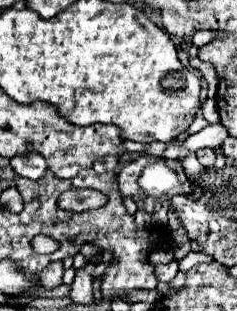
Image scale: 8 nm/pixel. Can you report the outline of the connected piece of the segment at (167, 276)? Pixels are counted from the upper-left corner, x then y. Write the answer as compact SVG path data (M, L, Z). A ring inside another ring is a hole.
M173 260L169 264L159 264L155 266L155 276L159 282L171 282L175 278L175 274L179 272L179 264Z

